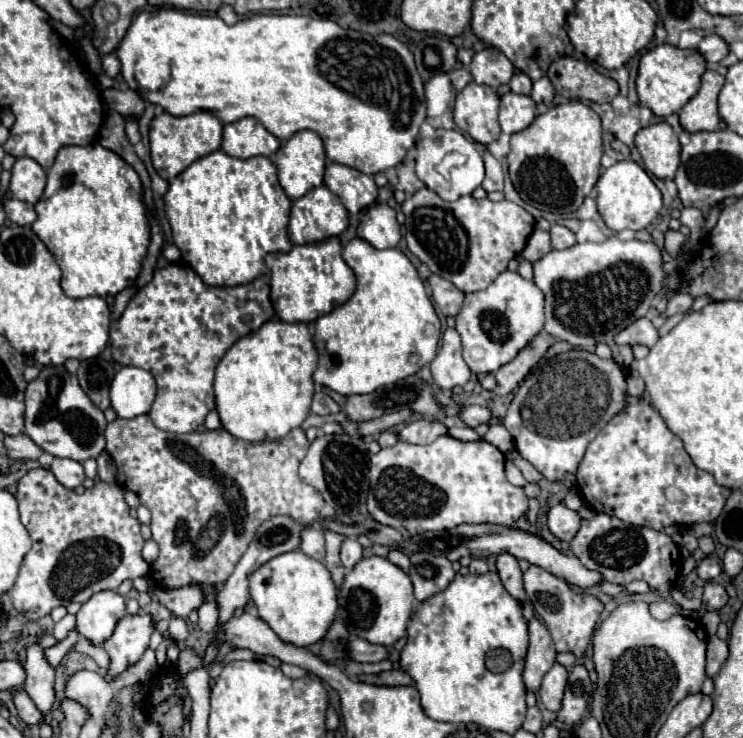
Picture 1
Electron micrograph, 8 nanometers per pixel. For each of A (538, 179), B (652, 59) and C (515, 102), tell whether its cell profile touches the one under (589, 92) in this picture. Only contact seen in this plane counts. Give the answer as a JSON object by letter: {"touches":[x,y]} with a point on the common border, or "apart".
{"A":{"touches":[578,99]},"B":"apart","C":"apart"}

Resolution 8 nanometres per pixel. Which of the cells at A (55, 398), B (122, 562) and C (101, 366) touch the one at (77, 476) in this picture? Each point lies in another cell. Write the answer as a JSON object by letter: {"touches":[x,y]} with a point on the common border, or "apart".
{"A":{"touches":[69,458]},"B":{"touches":[60,482]},"C":"apart"}

